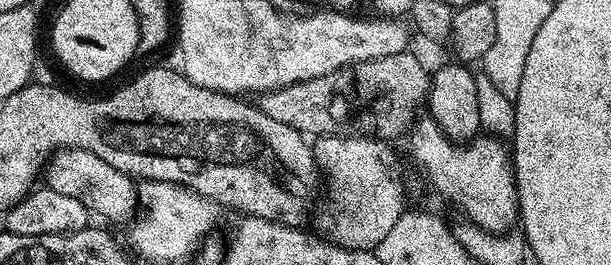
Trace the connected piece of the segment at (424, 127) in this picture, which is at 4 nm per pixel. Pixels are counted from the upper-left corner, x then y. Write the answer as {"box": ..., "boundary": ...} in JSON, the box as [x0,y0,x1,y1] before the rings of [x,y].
{"box":[407,117,517,235],"boundary":[[[420,117],[415,120],[407,139],[417,165],[428,174],[433,189],[464,211],[463,218],[467,222],[494,235],[504,235],[512,231],[512,226],[517,226],[516,172],[512,169],[509,148],[505,144],[503,147],[499,138],[477,137],[457,145],[445,137],[431,117]]]}

